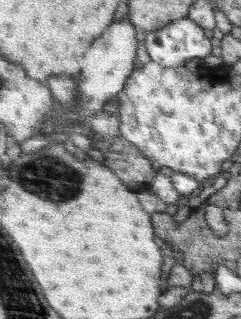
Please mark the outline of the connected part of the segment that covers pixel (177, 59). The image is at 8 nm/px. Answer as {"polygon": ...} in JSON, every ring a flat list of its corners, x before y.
{"polygon":[[187,17,148,32,144,45,151,60,164,67,184,66,188,59,206,57,212,51,202,26]]}

